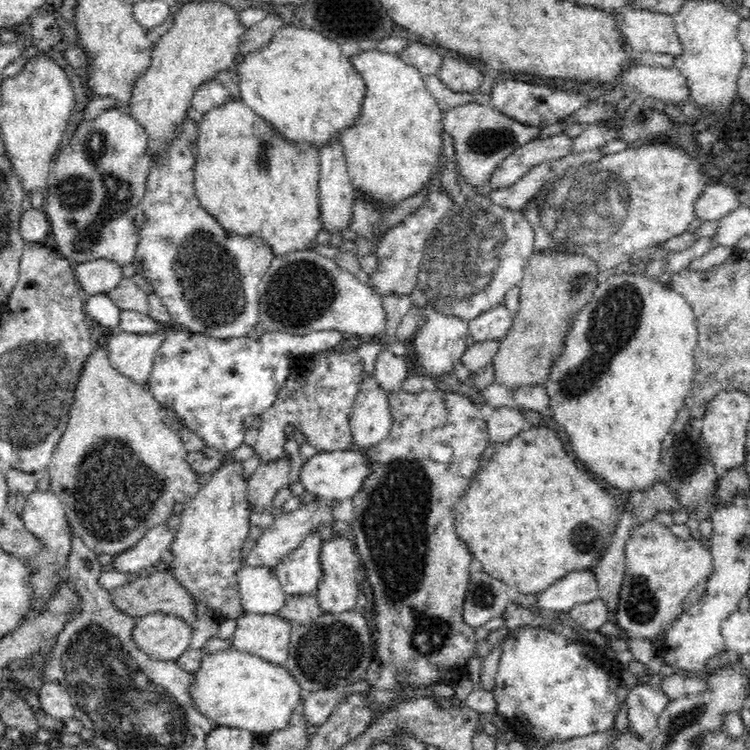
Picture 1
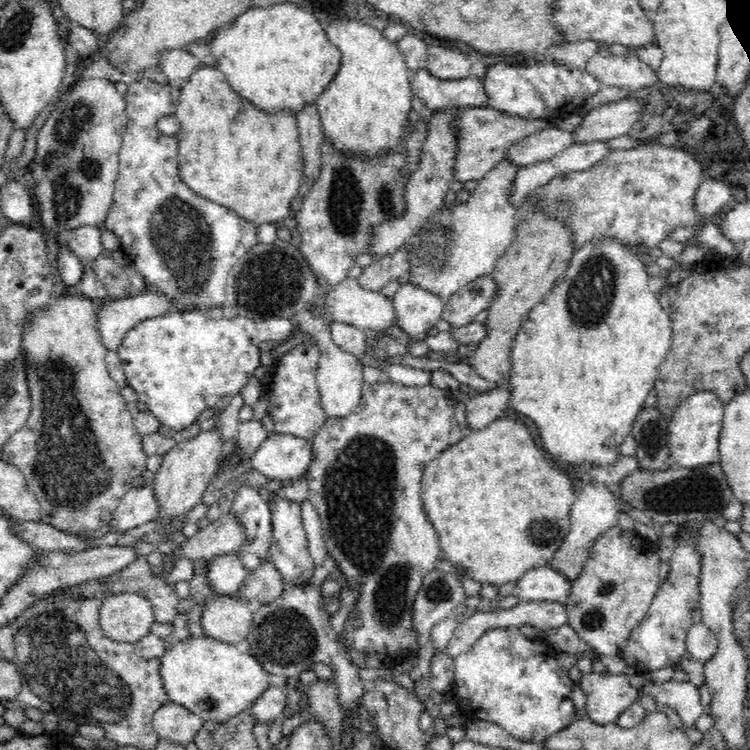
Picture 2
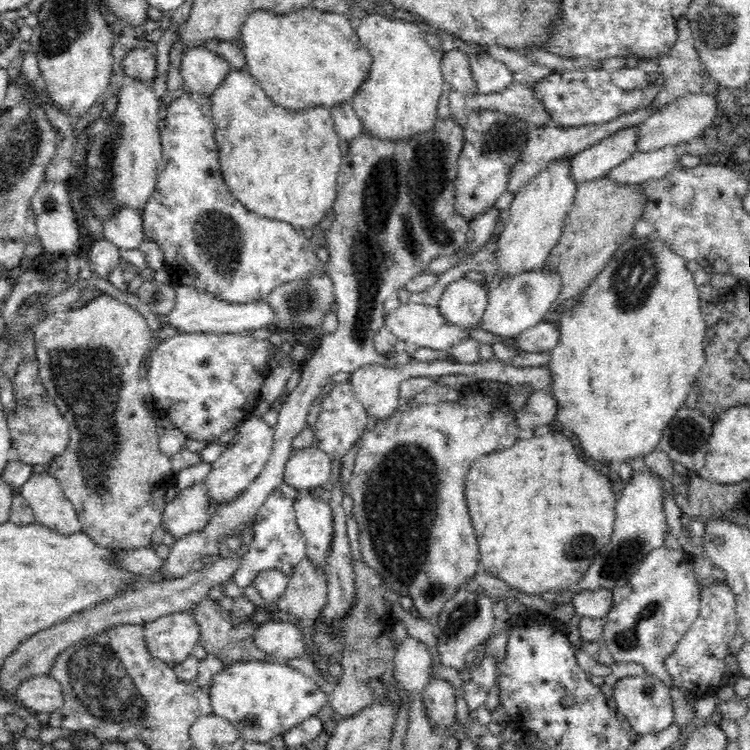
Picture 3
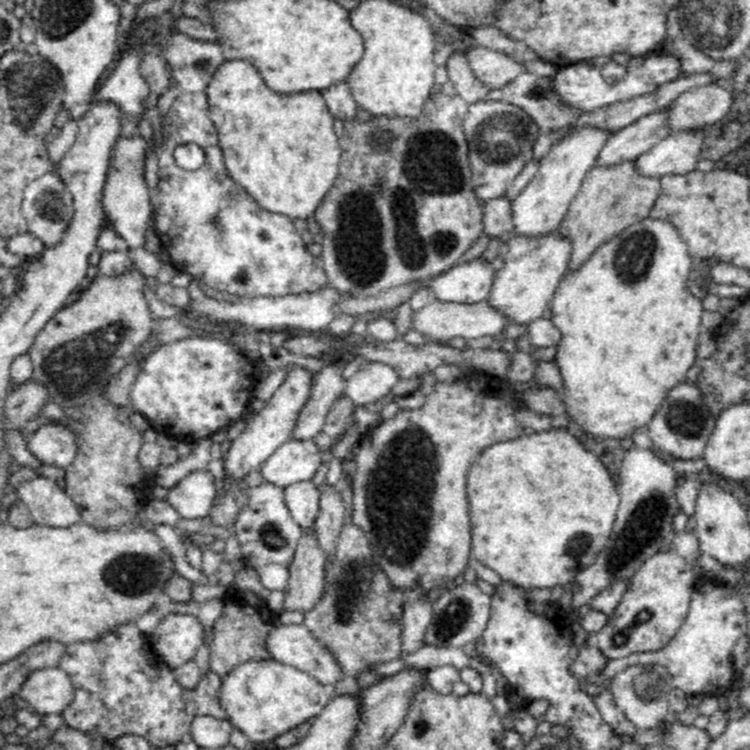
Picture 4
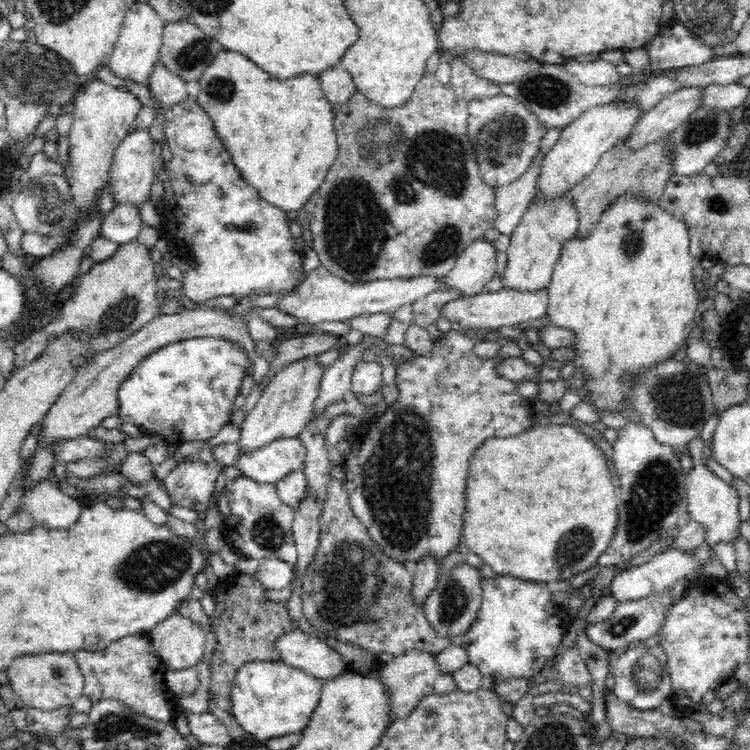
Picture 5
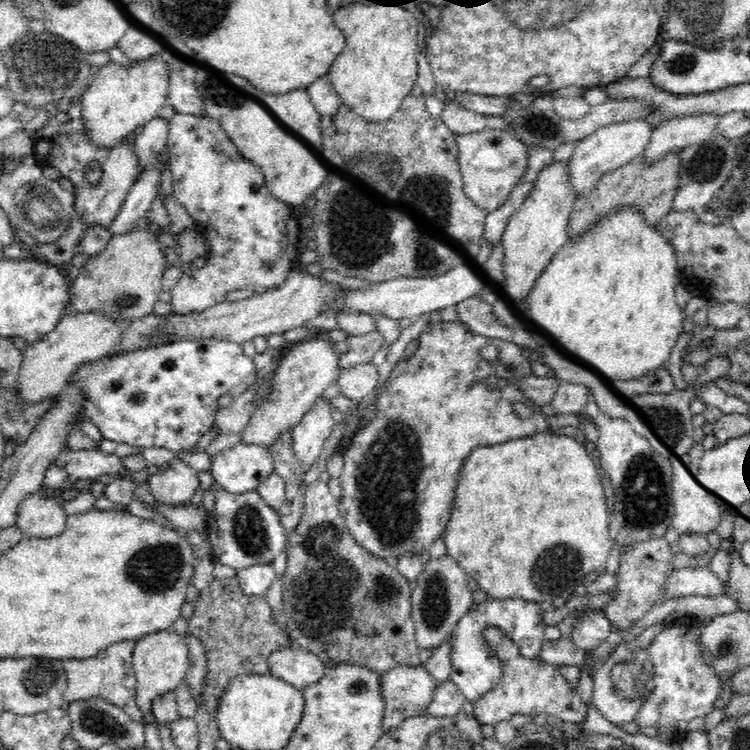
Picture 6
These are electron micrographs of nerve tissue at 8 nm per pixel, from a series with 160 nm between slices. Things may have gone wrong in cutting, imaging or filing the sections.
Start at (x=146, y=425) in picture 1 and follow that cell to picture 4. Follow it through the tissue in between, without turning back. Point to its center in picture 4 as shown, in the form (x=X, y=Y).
(x=83, y=346)

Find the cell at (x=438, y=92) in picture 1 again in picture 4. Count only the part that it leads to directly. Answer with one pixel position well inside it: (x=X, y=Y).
(x=536, y=94)

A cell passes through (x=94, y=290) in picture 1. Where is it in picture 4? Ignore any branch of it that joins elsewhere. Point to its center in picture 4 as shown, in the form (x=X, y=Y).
(x=127, y=202)

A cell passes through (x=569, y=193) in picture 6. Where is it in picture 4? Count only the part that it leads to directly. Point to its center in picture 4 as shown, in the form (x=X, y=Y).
(x=534, y=267)

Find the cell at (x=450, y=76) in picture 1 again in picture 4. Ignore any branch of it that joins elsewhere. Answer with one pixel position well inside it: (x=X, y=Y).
(x=495, y=69)

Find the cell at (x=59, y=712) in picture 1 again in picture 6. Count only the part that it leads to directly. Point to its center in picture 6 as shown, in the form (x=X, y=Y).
(x=20, y=686)

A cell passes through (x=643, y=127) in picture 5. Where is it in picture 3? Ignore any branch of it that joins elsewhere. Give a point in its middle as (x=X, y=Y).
(x=590, y=165)

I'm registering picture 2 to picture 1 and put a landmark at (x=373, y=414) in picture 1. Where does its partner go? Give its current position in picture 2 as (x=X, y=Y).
(x=342, y=404)

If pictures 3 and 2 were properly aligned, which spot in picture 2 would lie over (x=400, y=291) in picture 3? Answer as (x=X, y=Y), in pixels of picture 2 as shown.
(x=359, y=274)

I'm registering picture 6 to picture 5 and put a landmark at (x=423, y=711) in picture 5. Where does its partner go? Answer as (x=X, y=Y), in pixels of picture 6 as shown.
(x=403, y=731)

